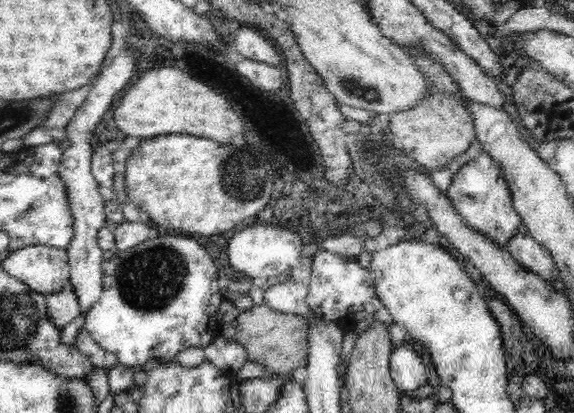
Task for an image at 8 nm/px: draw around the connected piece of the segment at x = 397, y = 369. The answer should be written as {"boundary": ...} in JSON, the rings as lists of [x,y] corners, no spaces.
{"boundary":[[[409,339],[393,347],[389,366],[391,378],[401,395],[428,384],[426,365],[418,355],[418,346]]]}

